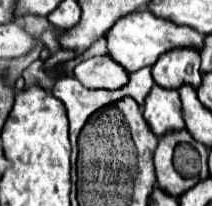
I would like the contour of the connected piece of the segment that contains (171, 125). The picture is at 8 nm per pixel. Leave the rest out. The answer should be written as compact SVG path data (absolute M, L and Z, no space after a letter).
M154 86L144 104L144 120L148 122L150 130L162 138L168 132L184 130L186 124L182 120L182 104L176 90L166 90Z

